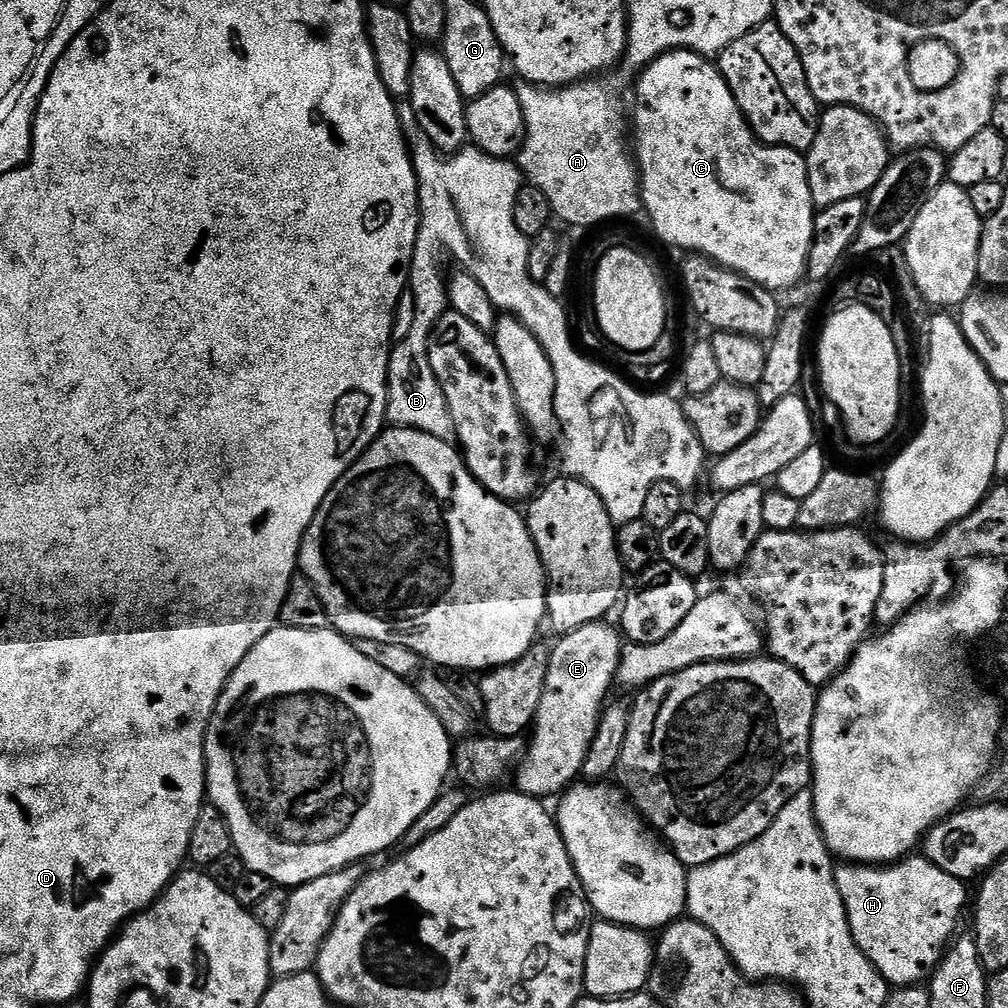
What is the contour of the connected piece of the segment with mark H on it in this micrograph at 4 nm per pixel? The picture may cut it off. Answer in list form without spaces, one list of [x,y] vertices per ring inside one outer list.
[[[912,854],[887,866],[841,863],[836,868],[836,885],[842,894],[842,902],[846,906],[846,914],[850,922],[850,934],[854,934],[856,947],[862,950],[862,954],[866,954],[866,958],[880,971],[882,978],[892,986],[916,986],[929,979],[930,970],[935,969],[936,965],[940,963],[941,958],[944,957],[945,948],[948,947],[957,933],[956,927],[960,924],[960,915],[964,912],[964,906],[967,902],[969,905],[970,902],[970,892],[964,889],[967,888],[965,881],[954,878],[954,874],[946,874],[946,870],[938,870],[938,866],[934,866],[934,862],[927,860],[923,854]]]

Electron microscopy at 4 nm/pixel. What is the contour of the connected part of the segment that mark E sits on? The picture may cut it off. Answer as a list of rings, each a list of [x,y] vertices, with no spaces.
[[[608,622],[578,626],[578,630],[563,633],[557,639],[560,641],[554,646],[551,645],[548,654],[546,690],[542,690],[542,702],[538,702],[538,714],[532,722],[524,759],[514,772],[515,791],[537,798],[545,798],[544,796],[556,798],[577,783],[578,777],[583,773],[590,742],[594,742],[600,713],[604,711],[606,701],[609,699],[608,691],[614,688],[616,670],[620,665],[622,636],[613,625],[612,628]]]

